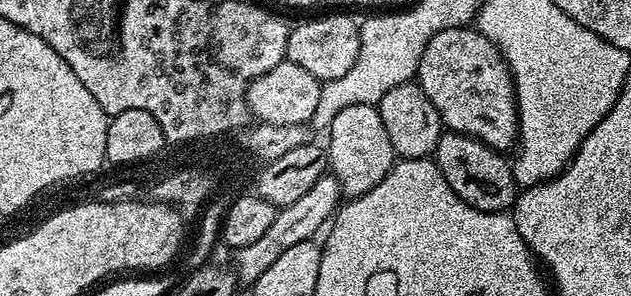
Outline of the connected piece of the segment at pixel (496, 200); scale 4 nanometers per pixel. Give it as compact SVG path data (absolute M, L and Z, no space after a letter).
M444 132L433 155L437 168L441 168L441 176L449 180L449 188L457 192L462 202L481 212L507 212L514 207L517 197L515 177L511 162L503 158L506 157L489 144L454 132Z

